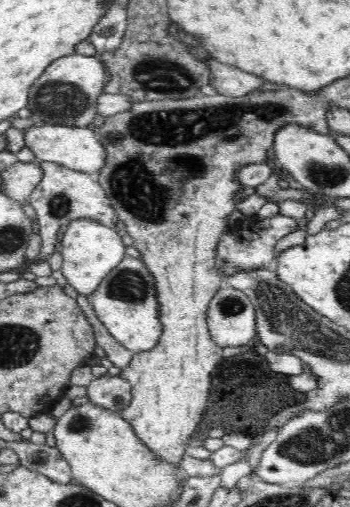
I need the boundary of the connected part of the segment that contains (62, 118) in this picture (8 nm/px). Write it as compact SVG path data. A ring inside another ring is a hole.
M76 51L61 55L52 60L42 73L31 83L28 90L28 107L26 113L35 120L65 125L94 127L95 97L101 92L103 81L106 81L104 66L96 56L84 56Z

